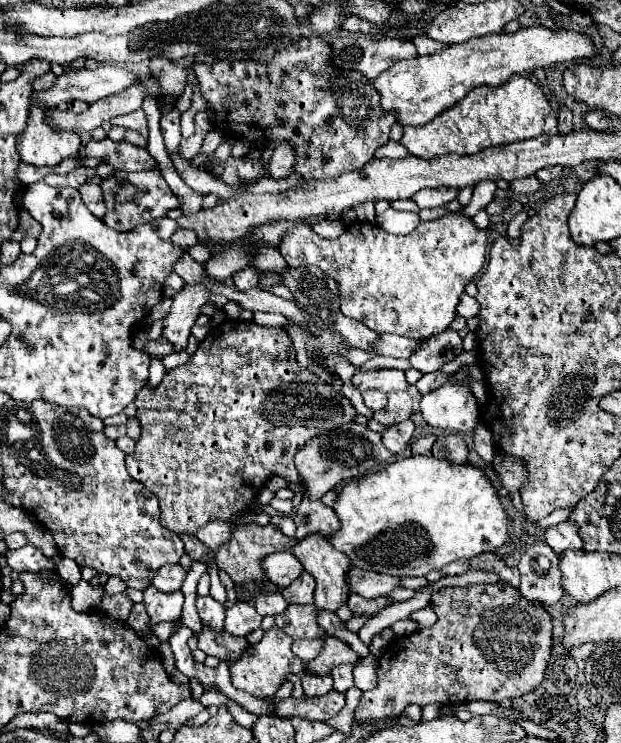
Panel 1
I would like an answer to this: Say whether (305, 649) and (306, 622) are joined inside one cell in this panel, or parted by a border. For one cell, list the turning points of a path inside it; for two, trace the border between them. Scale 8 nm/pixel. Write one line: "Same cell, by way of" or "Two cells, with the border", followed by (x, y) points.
Two cells, with the border (294, 641), (300, 639), (315, 639), (319, 636), (323, 636), (325, 632)

